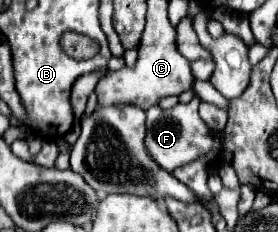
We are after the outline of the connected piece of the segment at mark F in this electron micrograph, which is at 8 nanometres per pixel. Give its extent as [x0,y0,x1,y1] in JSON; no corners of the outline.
[144,98,220,172]

